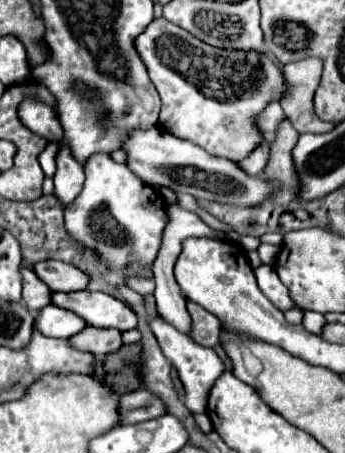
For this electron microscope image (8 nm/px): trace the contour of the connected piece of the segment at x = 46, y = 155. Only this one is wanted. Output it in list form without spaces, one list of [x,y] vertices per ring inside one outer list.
[[[49,141],[47,147],[39,155],[39,165],[41,165],[41,169],[43,169],[43,173],[47,177],[55,175],[55,155],[57,155],[57,151],[59,151],[59,143],[57,141]]]

